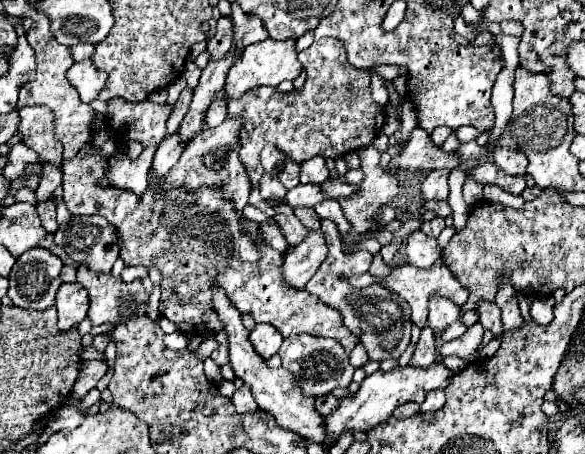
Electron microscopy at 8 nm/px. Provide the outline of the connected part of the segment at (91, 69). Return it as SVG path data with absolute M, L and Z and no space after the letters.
M82 60L76 62L70 70L68 70L68 80L72 82L72 86L78 90L82 102L92 102L98 98L100 90L104 90L106 86L106 78L108 74L104 74L102 70L96 70L92 60Z

